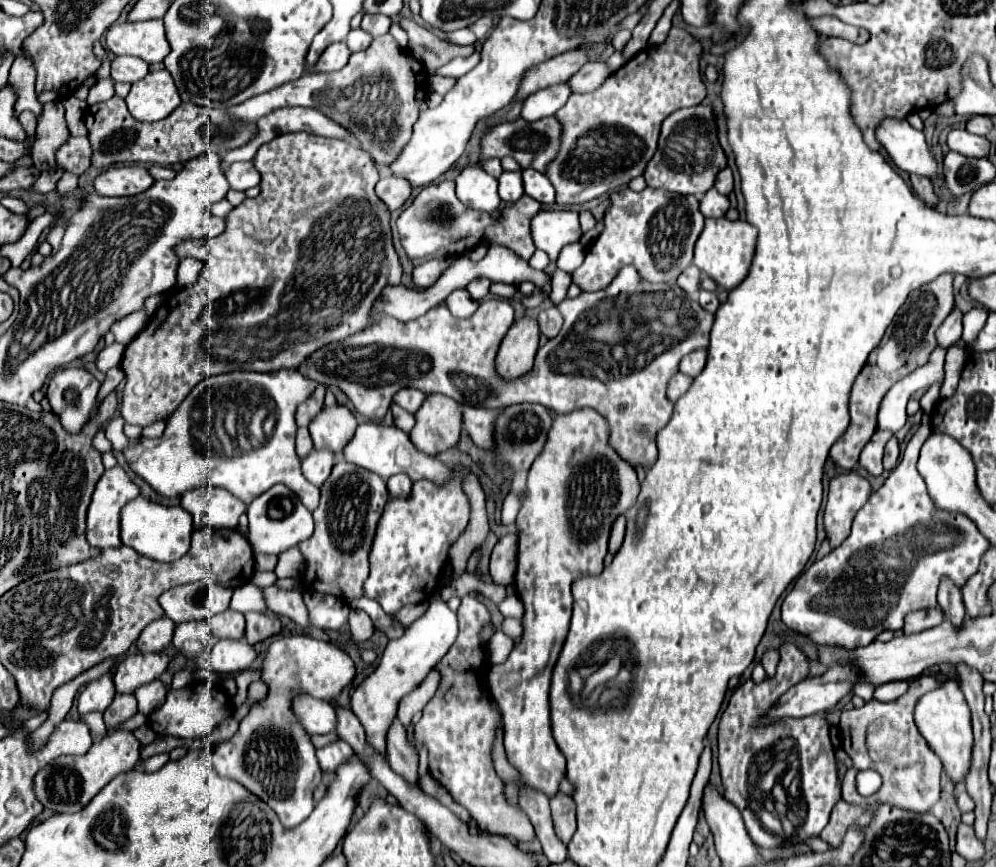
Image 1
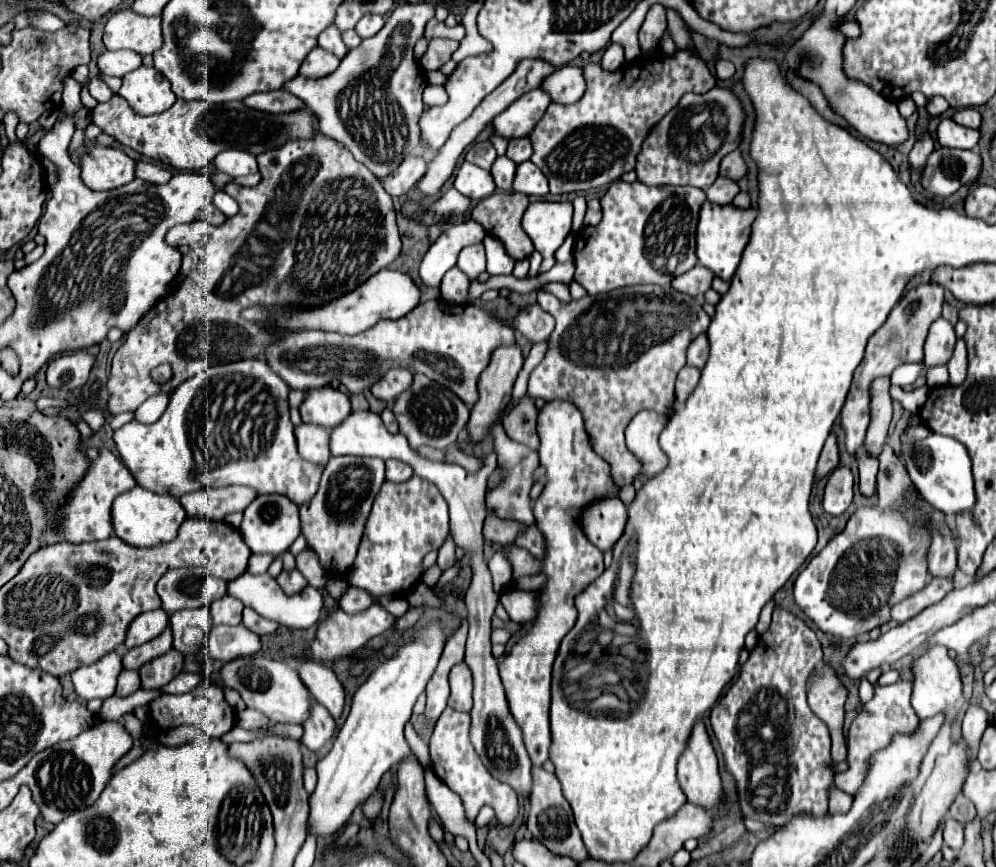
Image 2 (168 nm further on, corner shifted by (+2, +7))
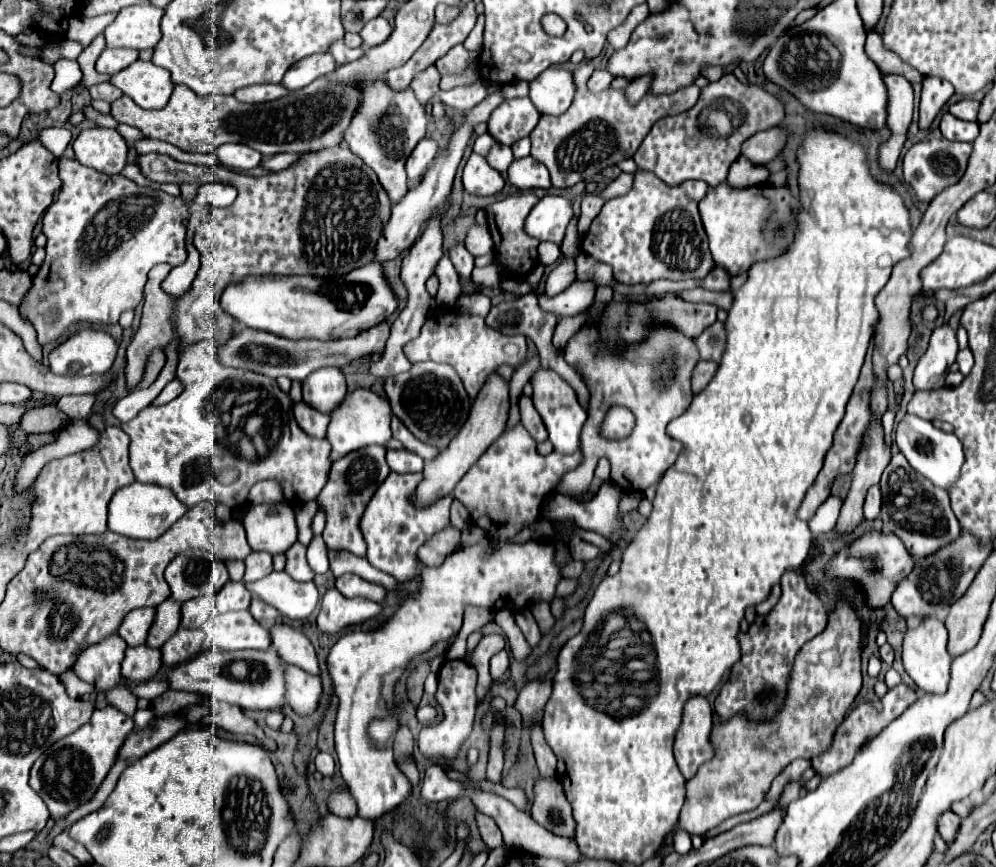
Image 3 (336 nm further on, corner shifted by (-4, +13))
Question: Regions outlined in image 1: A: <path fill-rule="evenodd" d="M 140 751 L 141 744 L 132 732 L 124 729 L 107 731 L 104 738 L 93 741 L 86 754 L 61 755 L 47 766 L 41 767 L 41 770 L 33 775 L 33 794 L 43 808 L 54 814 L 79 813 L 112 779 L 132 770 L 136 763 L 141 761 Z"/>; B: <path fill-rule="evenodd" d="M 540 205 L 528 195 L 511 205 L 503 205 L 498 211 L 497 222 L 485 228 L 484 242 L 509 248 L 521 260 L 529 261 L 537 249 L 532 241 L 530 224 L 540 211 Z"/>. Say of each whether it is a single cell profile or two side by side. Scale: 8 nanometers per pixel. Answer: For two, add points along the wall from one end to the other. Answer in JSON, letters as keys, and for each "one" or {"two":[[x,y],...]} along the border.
{"A":"one","B":"one"}

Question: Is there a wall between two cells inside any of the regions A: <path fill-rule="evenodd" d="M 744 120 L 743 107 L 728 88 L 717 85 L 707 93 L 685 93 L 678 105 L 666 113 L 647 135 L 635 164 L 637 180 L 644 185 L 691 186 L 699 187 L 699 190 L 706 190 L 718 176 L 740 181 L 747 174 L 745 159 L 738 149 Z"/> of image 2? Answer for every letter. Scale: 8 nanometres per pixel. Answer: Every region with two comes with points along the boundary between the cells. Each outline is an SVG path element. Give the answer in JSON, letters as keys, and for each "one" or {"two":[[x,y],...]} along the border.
{"A":{"two":[[737,148],[728,152],[721,159],[718,168],[719,175]]}}

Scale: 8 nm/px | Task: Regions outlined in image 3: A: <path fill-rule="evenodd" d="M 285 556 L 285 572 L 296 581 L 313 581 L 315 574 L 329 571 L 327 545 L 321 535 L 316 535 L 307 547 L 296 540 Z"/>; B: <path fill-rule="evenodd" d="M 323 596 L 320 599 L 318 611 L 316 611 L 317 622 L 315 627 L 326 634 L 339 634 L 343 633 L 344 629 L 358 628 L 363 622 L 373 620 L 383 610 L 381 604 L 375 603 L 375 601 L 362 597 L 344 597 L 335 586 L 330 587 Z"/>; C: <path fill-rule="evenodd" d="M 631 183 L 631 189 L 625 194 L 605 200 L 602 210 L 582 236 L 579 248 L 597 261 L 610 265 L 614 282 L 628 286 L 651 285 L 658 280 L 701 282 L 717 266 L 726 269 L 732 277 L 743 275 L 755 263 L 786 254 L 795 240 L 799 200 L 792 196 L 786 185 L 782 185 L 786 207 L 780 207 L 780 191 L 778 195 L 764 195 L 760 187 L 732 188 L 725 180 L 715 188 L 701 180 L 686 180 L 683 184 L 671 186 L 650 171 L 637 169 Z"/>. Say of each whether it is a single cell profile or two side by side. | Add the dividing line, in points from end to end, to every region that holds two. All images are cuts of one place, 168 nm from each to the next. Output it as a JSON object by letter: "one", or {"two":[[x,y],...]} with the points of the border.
{"A":{"two":[[307,547],[307,563],[315,573]]},"B":"one","C":{"two":[[709,187],[697,203],[697,209],[708,241],[708,248],[716,266]]}}

